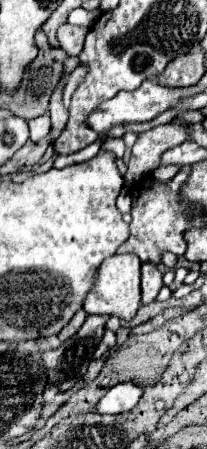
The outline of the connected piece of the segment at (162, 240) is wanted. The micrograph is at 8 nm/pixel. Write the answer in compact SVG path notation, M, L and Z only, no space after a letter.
M184 166L170 182L156 182L152 178L144 178L138 182L134 188L132 208L130 214L130 238L118 248L118 254L136 254L142 262L160 262L160 252L170 250L174 254L184 254L186 252L186 242L184 242L184 232L190 228L186 222L184 214L190 210L186 206L180 206L178 192L180 186L186 182L188 176L188 166Z

